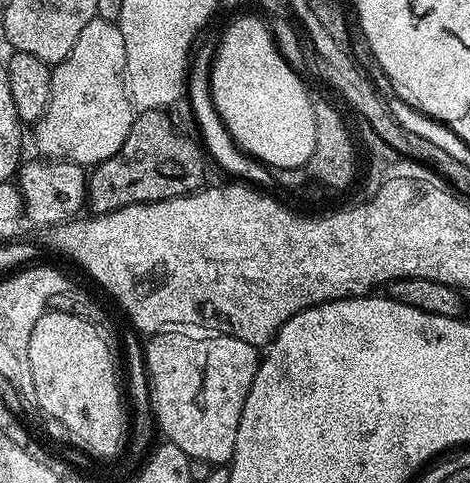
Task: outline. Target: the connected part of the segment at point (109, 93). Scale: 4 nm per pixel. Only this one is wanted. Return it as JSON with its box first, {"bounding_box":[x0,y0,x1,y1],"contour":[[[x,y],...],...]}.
{"bounding_box":[34,17,137,167],"contour":[[[95,17],[85,23],[85,31],[73,43],[73,51],[51,71],[51,98],[41,120],[34,122],[35,145],[42,156],[60,161],[76,161],[84,167],[100,165],[105,159],[117,155],[125,143],[131,125],[137,116],[127,94],[127,72],[125,71],[125,39],[114,21]]]}

